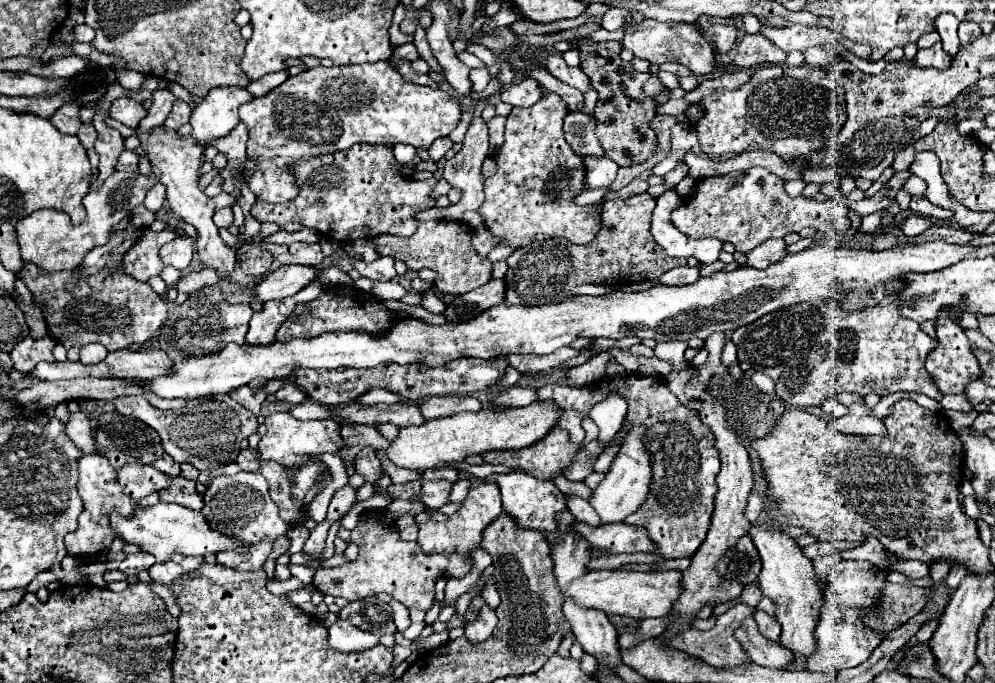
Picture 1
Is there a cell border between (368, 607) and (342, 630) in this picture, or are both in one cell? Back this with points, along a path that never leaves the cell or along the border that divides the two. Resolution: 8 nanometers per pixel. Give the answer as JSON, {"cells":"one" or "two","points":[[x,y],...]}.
{"cells":"two","points":[[339,619],[347,620],[353,626],[357,626],[359,630],[372,632],[375,636],[380,637]]}

